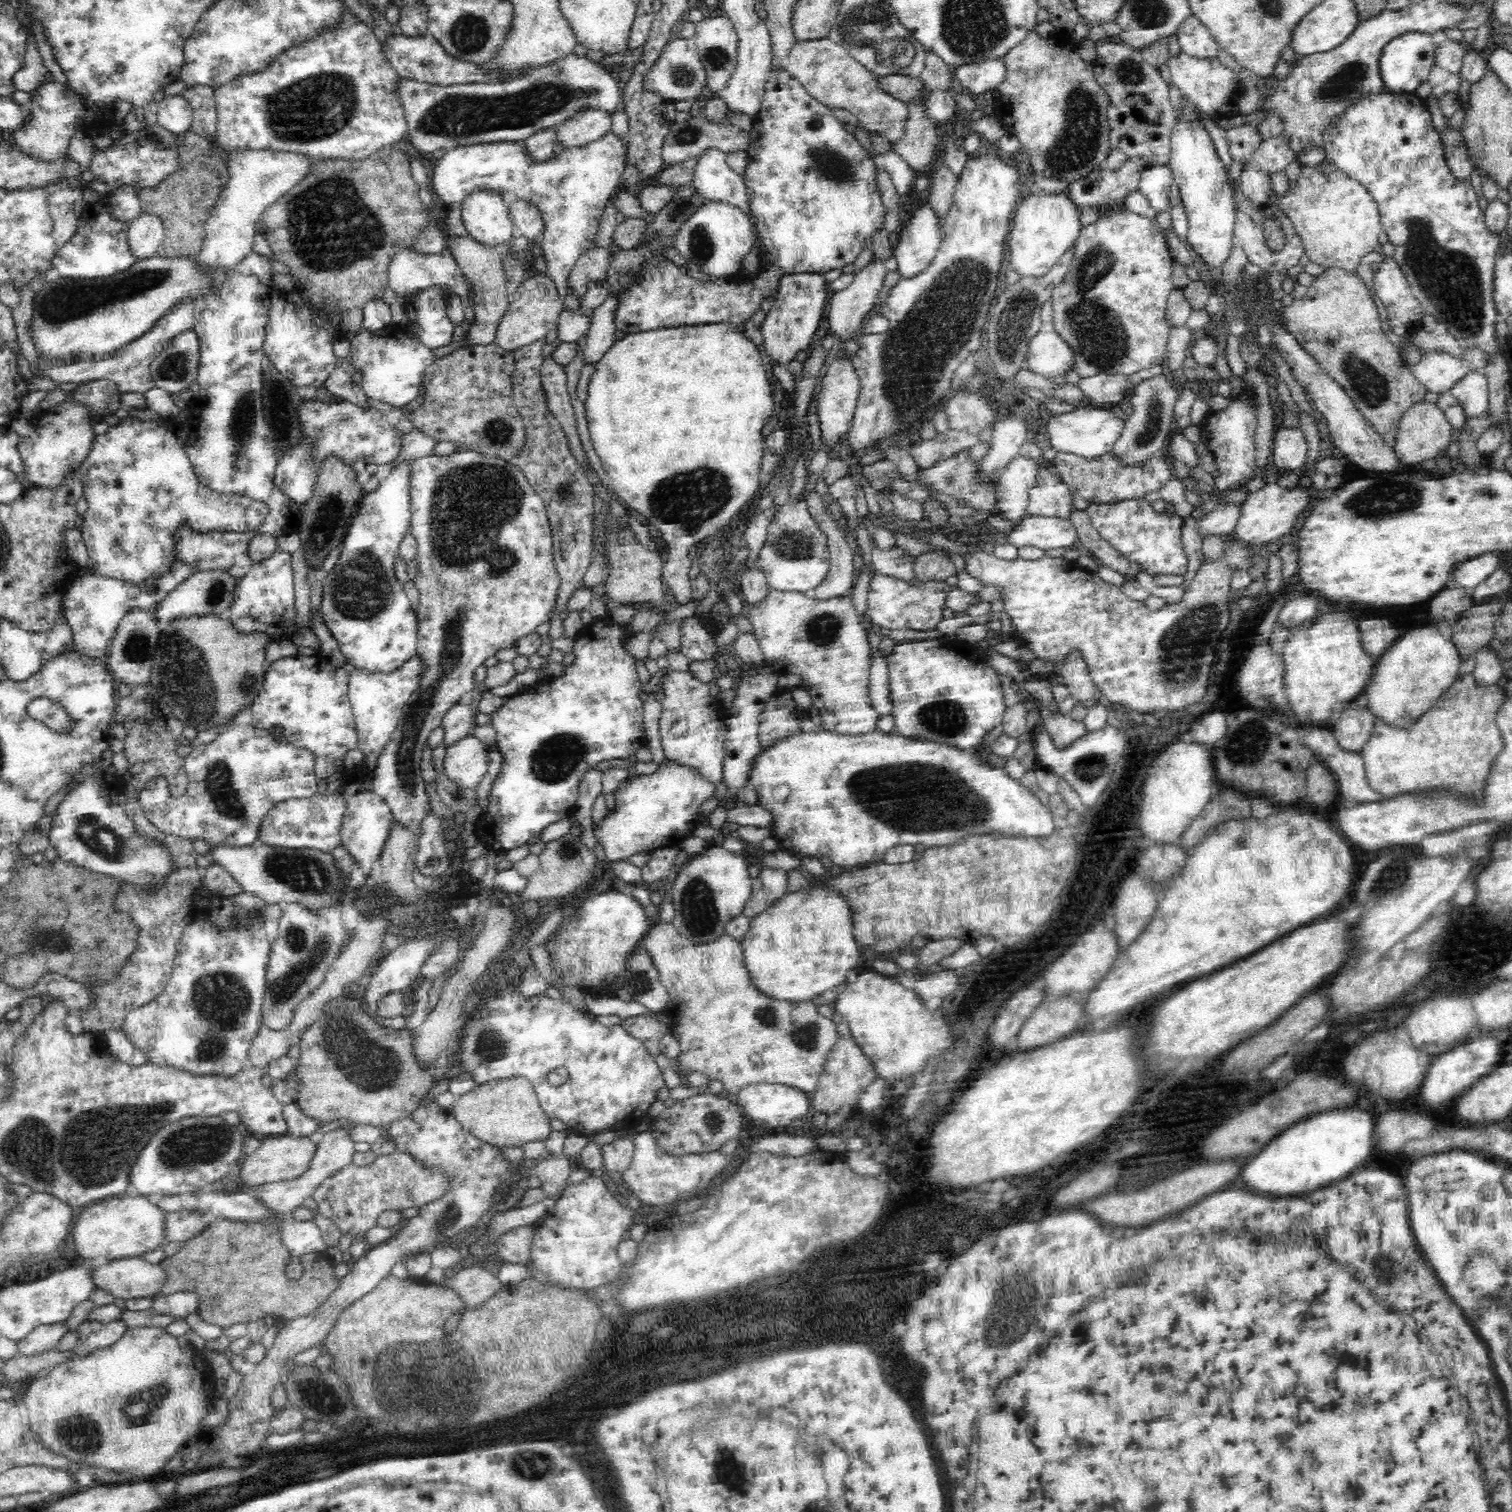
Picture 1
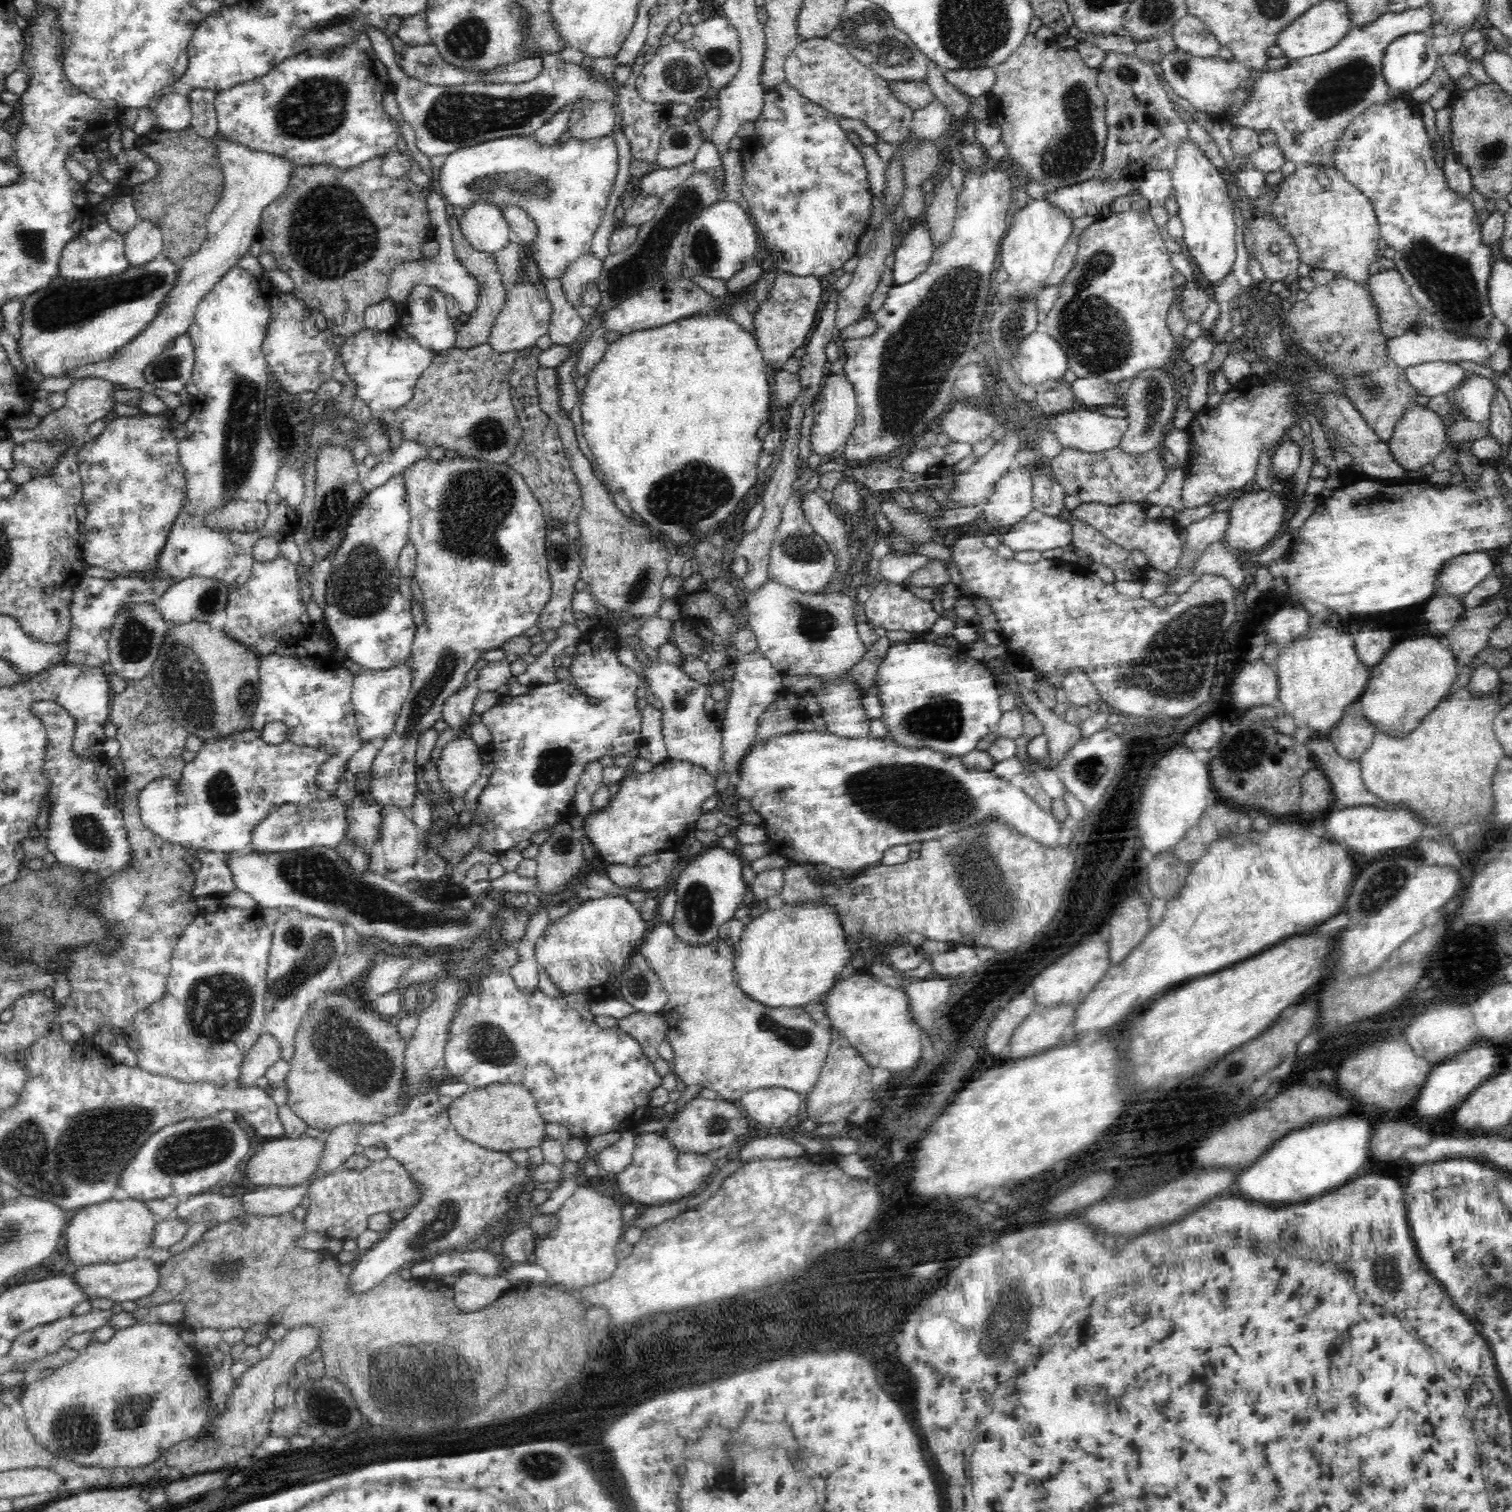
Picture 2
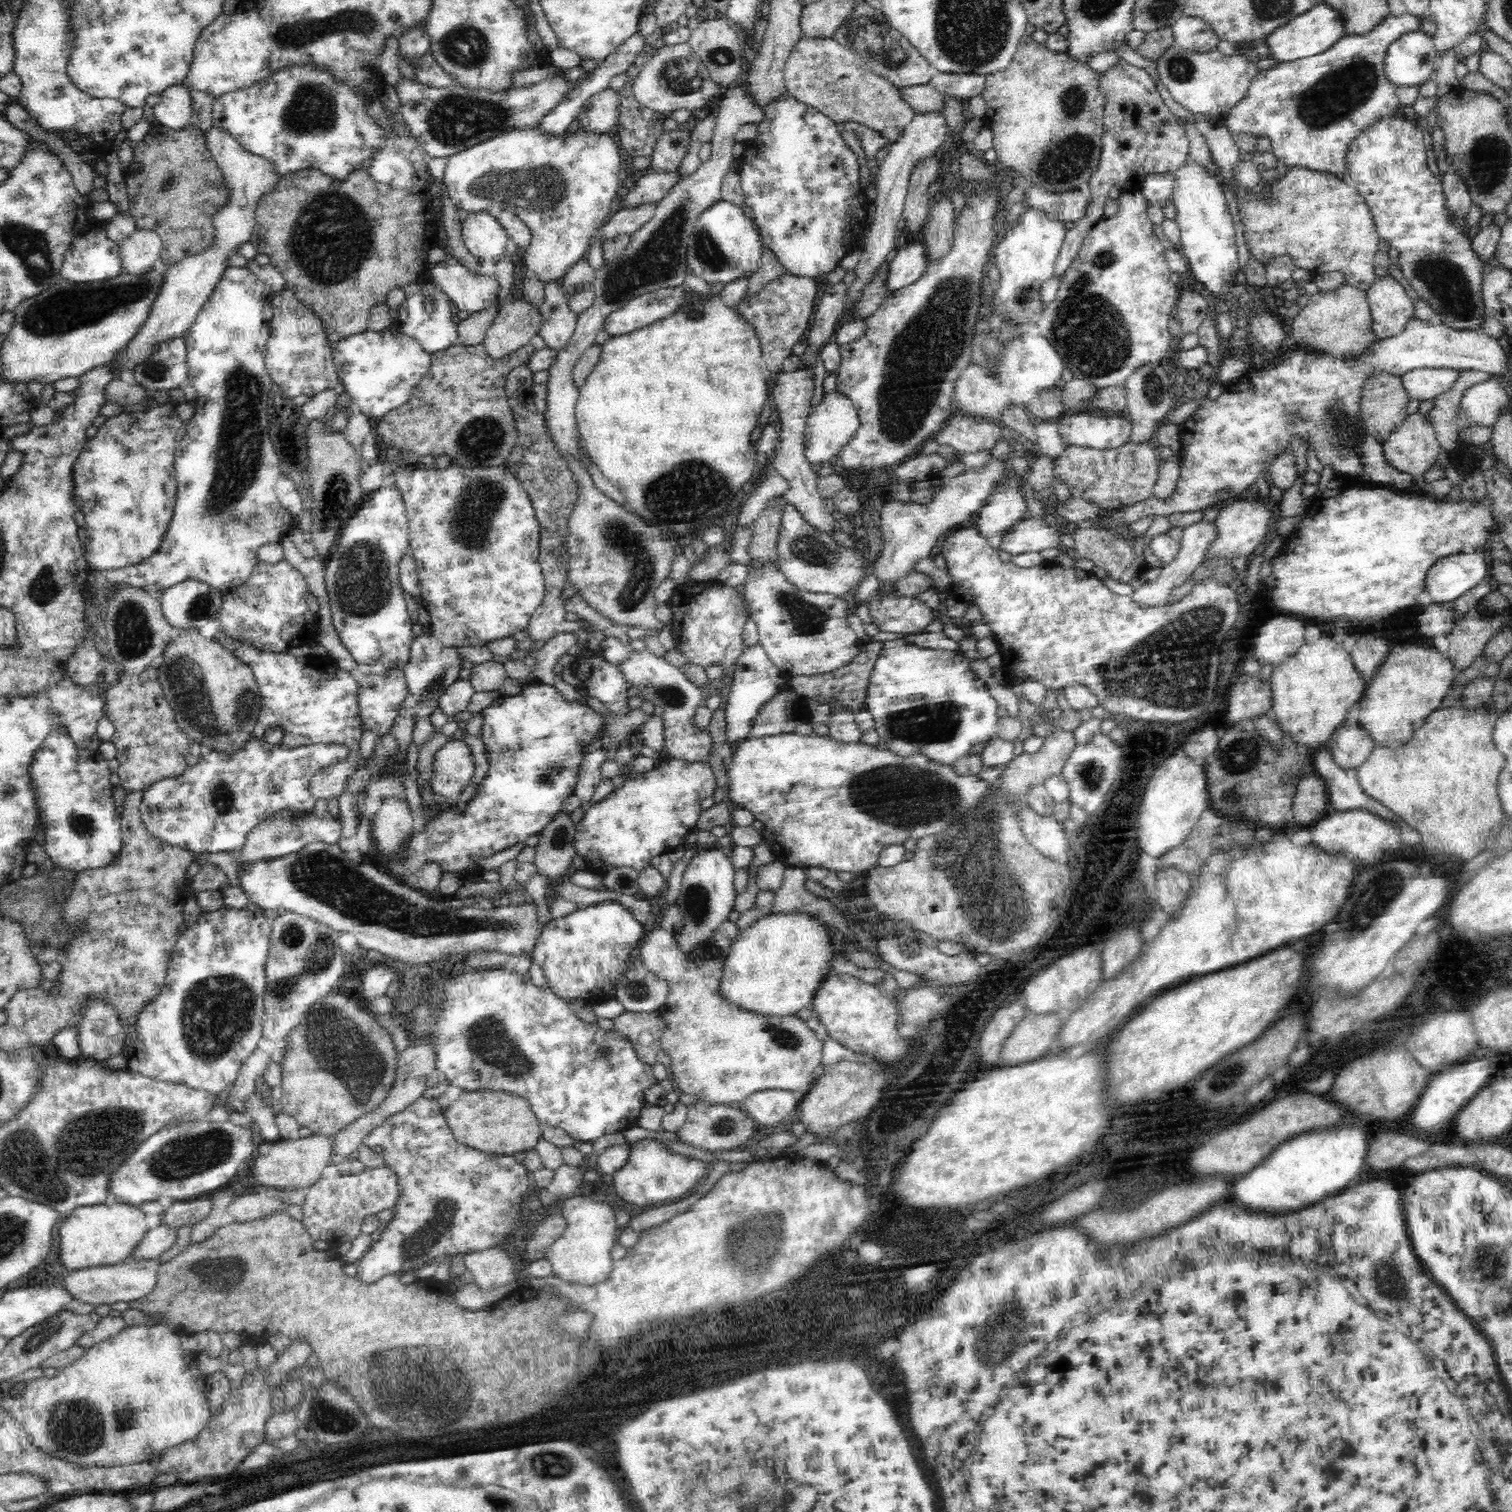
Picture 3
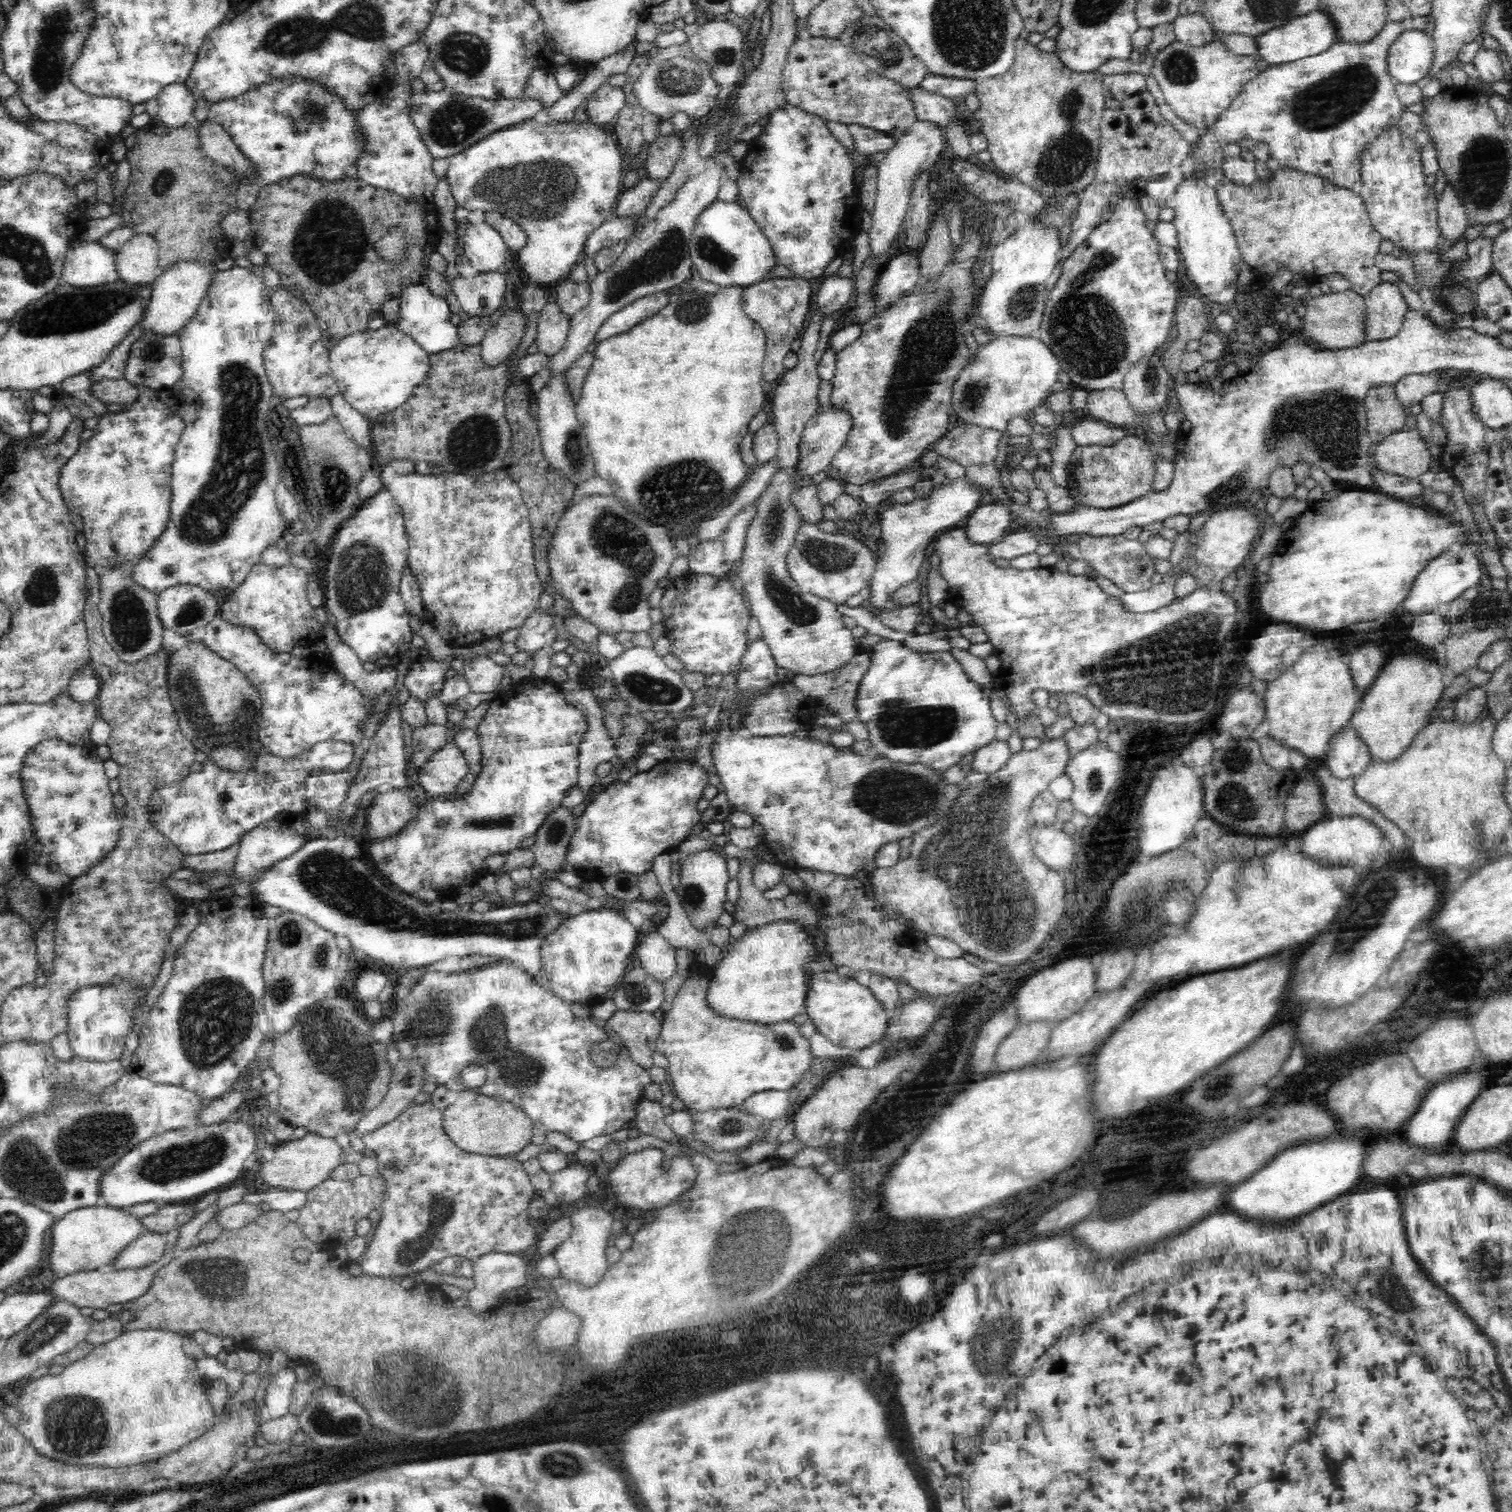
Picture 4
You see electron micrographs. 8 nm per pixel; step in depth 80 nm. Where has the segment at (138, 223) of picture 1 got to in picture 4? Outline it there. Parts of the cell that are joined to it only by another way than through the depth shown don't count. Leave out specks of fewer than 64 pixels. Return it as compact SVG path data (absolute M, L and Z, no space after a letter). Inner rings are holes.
M134 234L116 254L118 278L129 284L147 284L156 278L159 244L149 234Z

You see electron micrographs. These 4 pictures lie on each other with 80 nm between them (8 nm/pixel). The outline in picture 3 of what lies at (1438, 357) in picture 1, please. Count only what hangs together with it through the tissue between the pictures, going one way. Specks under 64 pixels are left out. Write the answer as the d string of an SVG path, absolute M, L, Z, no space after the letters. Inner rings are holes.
M1420 368L1402 375L1402 385L1410 394L1410 400L1424 403L1449 391L1459 374L1454 368Z

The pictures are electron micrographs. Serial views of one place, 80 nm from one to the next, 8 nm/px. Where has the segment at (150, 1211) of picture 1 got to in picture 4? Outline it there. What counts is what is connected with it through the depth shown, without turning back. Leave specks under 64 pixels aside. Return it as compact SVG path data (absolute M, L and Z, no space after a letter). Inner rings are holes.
M94 1206L70 1211L50 1229L52 1248L48 1254L48 1266L58 1277L74 1272L90 1272L91 1269L107 1269L143 1233L142 1230L144 1224L140 1224L136 1216L128 1216L128 1212L120 1208Z

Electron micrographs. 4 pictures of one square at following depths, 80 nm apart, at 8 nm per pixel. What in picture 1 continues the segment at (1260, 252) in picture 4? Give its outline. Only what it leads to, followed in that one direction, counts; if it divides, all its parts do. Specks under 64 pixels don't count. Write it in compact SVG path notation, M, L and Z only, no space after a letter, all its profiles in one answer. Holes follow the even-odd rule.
M1327 163L1314 166L1303 166L1298 174L1295 186L1282 195L1281 199L1272 203L1292 221L1298 236L1302 239L1304 252L1310 263L1320 264L1323 268L1344 268L1356 271L1360 260L1372 252L1378 244L1382 232L1381 213L1373 196L1354 178L1346 176L1339 168Z

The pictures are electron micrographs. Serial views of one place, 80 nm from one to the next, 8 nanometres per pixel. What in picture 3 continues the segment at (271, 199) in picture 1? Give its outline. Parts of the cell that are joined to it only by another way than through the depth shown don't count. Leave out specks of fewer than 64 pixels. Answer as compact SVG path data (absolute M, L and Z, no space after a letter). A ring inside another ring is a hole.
M213 126L209 131L206 131L205 137L206 148L209 149L213 159L224 174L226 187L230 189L228 204L222 206L212 216L214 244L198 254L185 256L169 267L165 273L164 283L161 284L161 290L157 292L157 298L154 299L153 307L150 309L145 323L118 354L119 370L115 371L115 375L118 376L116 380L120 380L123 374L131 375L136 364L145 361L145 358L155 352L158 343L174 337L183 337L183 334L189 330L202 305L208 301L214 287L228 268L226 260L230 256L236 255L237 248L253 237L256 205L259 205L257 202L262 195L277 189L277 182L281 176L276 173L274 165L269 160L244 150L234 137L218 127Z

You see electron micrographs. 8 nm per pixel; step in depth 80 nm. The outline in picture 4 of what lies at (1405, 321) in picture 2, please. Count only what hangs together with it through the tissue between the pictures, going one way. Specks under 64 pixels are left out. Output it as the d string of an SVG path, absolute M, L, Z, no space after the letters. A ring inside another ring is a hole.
M1380 282L1365 296L1365 336L1368 340L1389 342L1402 328L1408 305L1398 285Z

